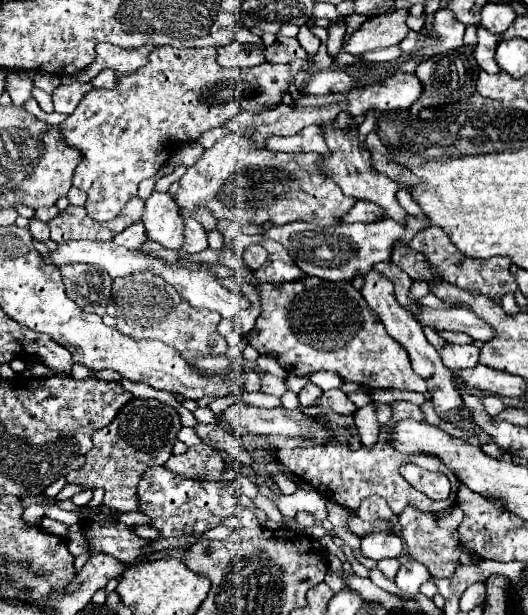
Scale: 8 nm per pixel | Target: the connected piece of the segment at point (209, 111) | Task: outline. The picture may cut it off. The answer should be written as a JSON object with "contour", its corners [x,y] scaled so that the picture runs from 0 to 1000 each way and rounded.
{"contour":[[[299,75],[284,85],[284,94],[280,94],[280,104],[242,124],[227,124],[223,127],[223,140],[212,143],[212,146],[174,146],[170,153],[159,156],[159,163],[148,169],[148,176],[140,179],[136,189],[129,189],[121,198],[117,198],[117,218],[125,224],[125,231],[140,241],[148,241],[155,250],[159,250],[159,260],[144,270],[140,276],[140,293],[136,299],[152,309],[159,309],[167,315],[167,328],[163,328],[163,341],[167,341],[167,351],[174,351],[178,358],[186,361],[201,361],[201,358],[212,358],[223,351],[227,338],[250,322],[258,319],[261,312],[261,299],[273,293],[273,289],[284,289],[284,286],[295,286],[295,280],[303,276],[303,270],[314,267],[314,260],[322,257],[322,250],[352,234],[352,231],[367,231],[379,218],[386,218],[390,211],[398,208],[413,208],[420,205],[428,195],[443,192],[455,179],[470,179],[470,182],[496,182],[504,176],[515,176],[523,169],[534,166],[534,156],[545,150],[545,133],[549,133],[549,107],[545,104],[492,104],[492,107],[481,107],[481,111],[462,111],[462,114],[451,114],[451,111],[420,111],[409,104],[409,78],[360,78],[360,81],[333,81],[326,75]]]}

